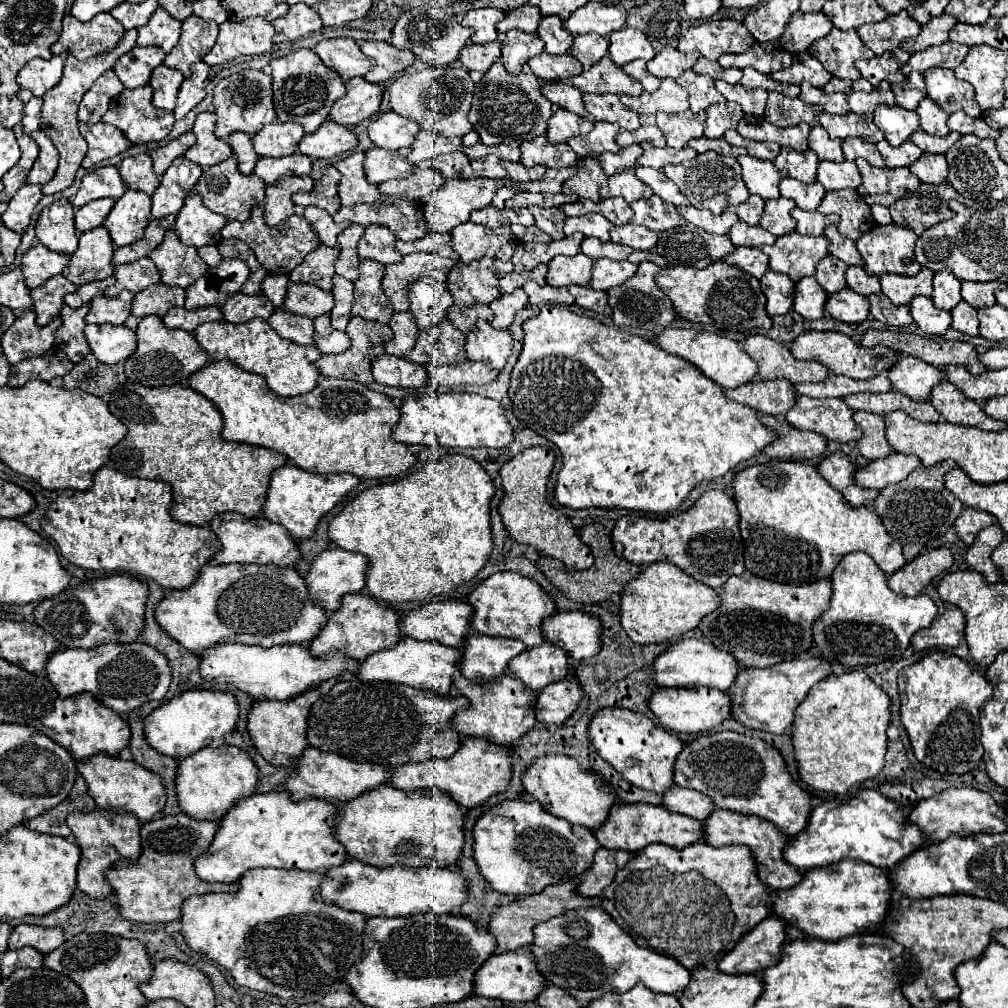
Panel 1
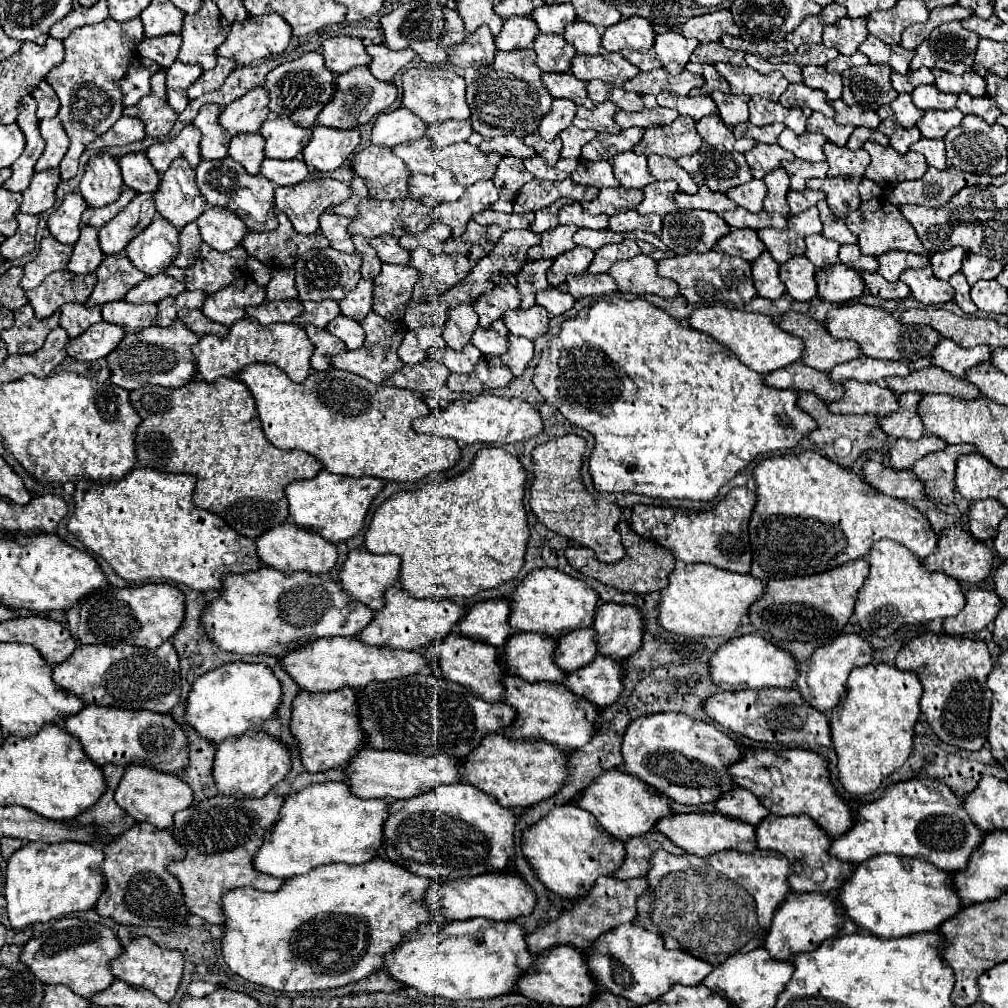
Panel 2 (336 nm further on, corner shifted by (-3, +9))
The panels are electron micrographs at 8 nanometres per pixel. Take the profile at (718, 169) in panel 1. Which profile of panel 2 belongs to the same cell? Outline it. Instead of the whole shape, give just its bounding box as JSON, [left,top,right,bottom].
[677,145,753,193]

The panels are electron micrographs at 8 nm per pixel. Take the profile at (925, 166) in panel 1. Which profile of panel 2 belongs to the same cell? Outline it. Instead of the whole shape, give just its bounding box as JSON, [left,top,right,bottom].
[909,137,947,169]

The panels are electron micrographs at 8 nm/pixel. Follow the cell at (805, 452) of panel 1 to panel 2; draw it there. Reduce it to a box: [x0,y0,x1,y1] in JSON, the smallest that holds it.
[797,393,887,465]

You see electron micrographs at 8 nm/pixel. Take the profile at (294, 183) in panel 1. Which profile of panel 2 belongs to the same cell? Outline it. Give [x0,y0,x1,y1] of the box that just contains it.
[275,177,351,233]

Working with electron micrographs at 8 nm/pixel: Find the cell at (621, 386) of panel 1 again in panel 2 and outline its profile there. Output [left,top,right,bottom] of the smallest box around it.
[533,299,815,501]

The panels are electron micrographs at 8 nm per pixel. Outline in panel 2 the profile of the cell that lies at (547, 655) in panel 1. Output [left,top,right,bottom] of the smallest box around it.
[557,629,597,673]

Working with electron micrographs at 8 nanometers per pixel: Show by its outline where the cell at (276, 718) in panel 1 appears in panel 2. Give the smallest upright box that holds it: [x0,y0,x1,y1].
[289,689,363,771]

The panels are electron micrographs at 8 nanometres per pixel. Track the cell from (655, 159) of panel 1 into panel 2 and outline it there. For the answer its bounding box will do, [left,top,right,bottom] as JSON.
[633,115,703,159]

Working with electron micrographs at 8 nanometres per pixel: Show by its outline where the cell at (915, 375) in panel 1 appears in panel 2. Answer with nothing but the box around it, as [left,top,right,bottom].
[931,339,991,377]

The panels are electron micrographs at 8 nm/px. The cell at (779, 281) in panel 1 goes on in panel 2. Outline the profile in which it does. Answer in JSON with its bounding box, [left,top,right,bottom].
[751,251,785,299]

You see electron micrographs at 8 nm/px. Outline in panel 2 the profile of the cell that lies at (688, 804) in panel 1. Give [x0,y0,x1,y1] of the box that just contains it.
[713,787,769,825]

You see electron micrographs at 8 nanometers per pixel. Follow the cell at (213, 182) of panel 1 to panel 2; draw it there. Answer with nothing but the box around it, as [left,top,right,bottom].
[197,157,277,231]

